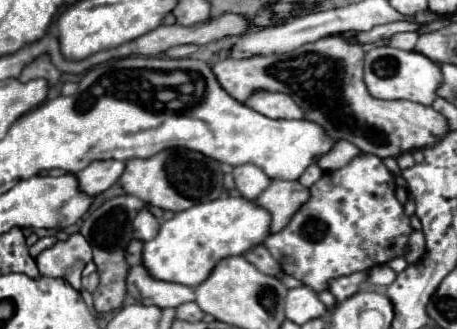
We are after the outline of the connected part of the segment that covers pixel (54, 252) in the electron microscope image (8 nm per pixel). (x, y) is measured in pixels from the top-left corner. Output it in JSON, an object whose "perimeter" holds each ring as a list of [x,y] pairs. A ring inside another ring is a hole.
{"perimeter":[[[81,232],[71,234],[65,242],[53,244],[35,258],[39,274],[51,278],[65,278],[77,290],[81,290],[81,272],[91,260],[93,250]]]}

